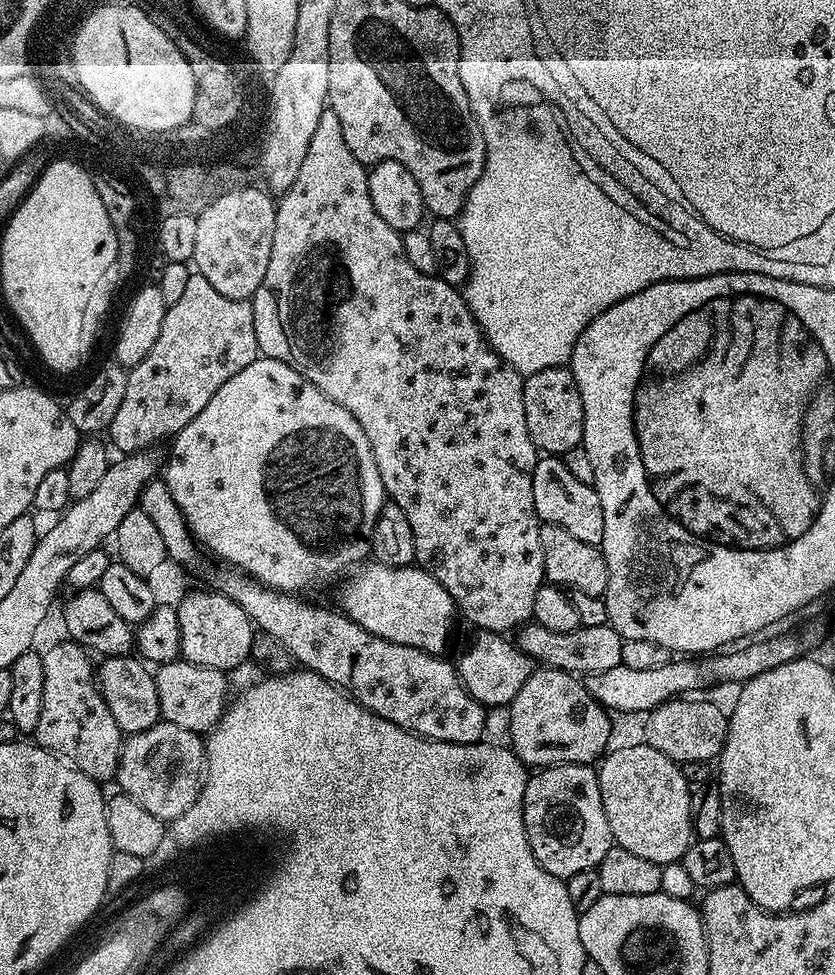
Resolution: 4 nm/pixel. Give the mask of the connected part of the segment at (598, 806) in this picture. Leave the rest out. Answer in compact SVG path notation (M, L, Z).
M554 764L533 771L524 795L524 825L536 861L547 872L561 878L595 869L614 846L610 822L606 822L606 810L602 806L600 777L592 764Z

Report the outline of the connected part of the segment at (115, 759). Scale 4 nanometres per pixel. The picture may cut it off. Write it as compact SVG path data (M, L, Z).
M64 638L61 644L52 644L48 649L43 649L42 652L42 715L38 717L38 726L34 733L35 743L39 747L43 748L45 753L56 756L61 762L71 766L75 771L82 774L86 774L88 779L93 782L100 782L99 780L111 781L115 777L116 771L118 770L118 762L120 761L120 750L122 747L122 733L118 722L114 722L114 714L110 714L110 706L106 706L106 698L102 698L100 693L100 686L98 683L98 672L94 667L94 660L90 655L87 648L77 644L75 640L71 638Z

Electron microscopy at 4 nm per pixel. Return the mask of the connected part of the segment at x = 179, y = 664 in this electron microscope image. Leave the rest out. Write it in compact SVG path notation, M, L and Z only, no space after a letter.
M177 658L159 665L154 675L158 686L158 706L163 720L201 734L207 734L216 727L230 700L229 677L225 673L219 672L217 668L198 666L189 660Z

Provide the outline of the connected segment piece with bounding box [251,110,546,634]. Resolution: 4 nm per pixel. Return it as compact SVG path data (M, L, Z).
M325 110L322 118L318 118L318 127L315 128L314 135L310 138L310 147L306 150L306 159L302 161L302 167L298 169L298 178L294 178L294 186L290 186L290 190L286 190L279 197L276 204L274 246L270 246L270 266L266 266L266 274L262 277L262 286L258 286L258 290L252 295L251 301L252 309L254 310L254 334L260 347L259 355L270 360L281 360L289 364L295 372L305 376L315 388L322 390L322 394L326 394L331 400L338 402L338 406L350 410L350 414L358 422L358 426L362 426L362 434L366 434L366 438L370 442L370 450L374 454L374 462L378 466L378 474L384 483L387 499L400 507L402 514L406 514L406 519L410 522L410 530L414 530L415 563L419 567L425 568L434 578L438 578L438 582L450 594L450 598L453 605L458 609L459 615L461 612L470 623L477 624L475 626L477 629L501 634L511 633L511 628L516 630L529 623L532 620L534 598L538 598L538 590L545 587L546 581L544 579L544 559L542 558L542 538L540 537L542 521L536 516L536 511L534 510L534 490L532 489L532 471L538 459L538 449L533 444L526 426L526 406L524 405L525 377L521 376L519 372L515 372L490 347L488 341L484 338L484 332L480 329L479 322L474 318L471 310L468 309L468 304L457 285L446 283L445 280L440 279L439 275L427 276L422 274L422 270L414 270L414 266L410 266L410 258L406 258L406 250L404 249L401 233L395 232L390 226L386 226L386 222L382 222L382 214L378 214L378 210L374 210L374 202L370 202L370 186L368 185L368 172L365 165L360 164L358 158L354 158L354 154L350 154L350 146L346 146L346 138L342 138L342 122L338 122L338 114L334 114L331 110Z

